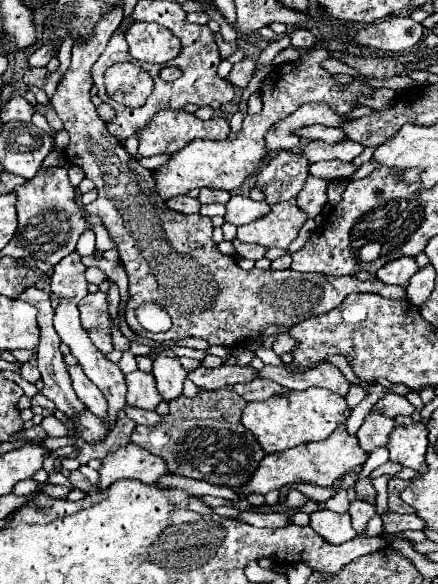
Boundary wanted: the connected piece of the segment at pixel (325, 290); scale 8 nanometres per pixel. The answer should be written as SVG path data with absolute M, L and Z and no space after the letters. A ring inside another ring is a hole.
M89 39L77 41L73 45L73 55L71 55L71 65L65 71L61 83L57 85L55 95L51 97L51 105L55 107L59 119L63 121L63 127L67 129L71 141L65 149L65 155L69 161L85 171L85 177L89 177L95 187L97 187L97 199L85 209L93 215L97 215L103 223L103 227L109 231L111 239L117 243L117 251L121 257L121 263L127 271L129 277L129 303L127 303L127 325L137 331L141 337L153 339L153 341L167 341L167 339L179 339L179 337L201 337L207 339L211 345L237 345L241 341L251 339L267 323L279 323L293 327L295 323L327 313L335 307L341 305L341 301L349 293L377 293L387 299L407 299L405 287L399 285L387 285L379 279L369 279L369 281L359 281L351 275L345 277L329 277L321 273L299 273L293 269L285 271L261 271L261 269L251 269L245 271L241 269L233 257L223 255L217 245L211 239L213 225L209 217L203 215L183 215L177 211L167 209L167 205L161 201L161 197L155 191L155 181L153 173L135 161L125 147L119 141L113 141L113 137L105 129L105 121L97 117L95 105L91 103L89 97ZM147 301L157 301L173 321L173 327L167 333L149 333L145 331L135 317L135 309L141 303Z

